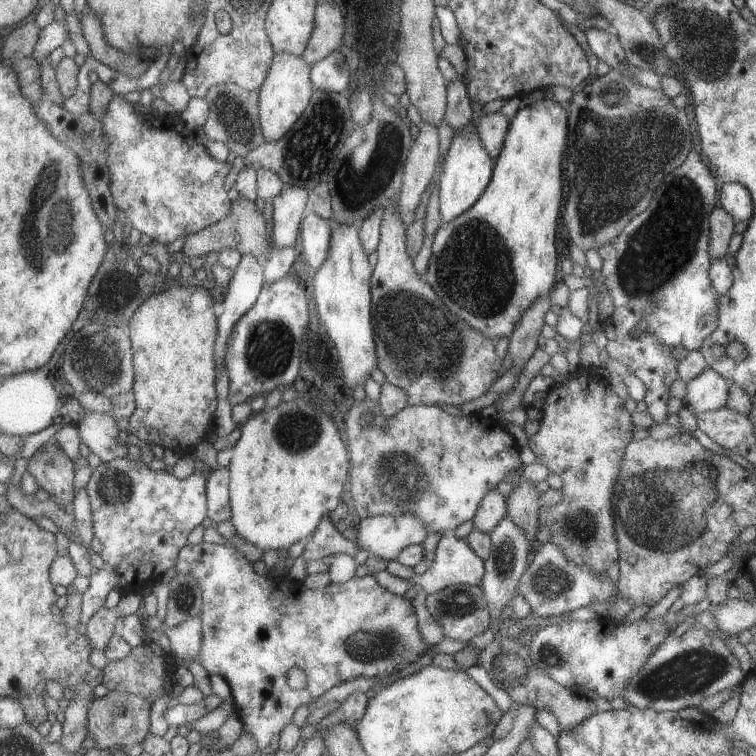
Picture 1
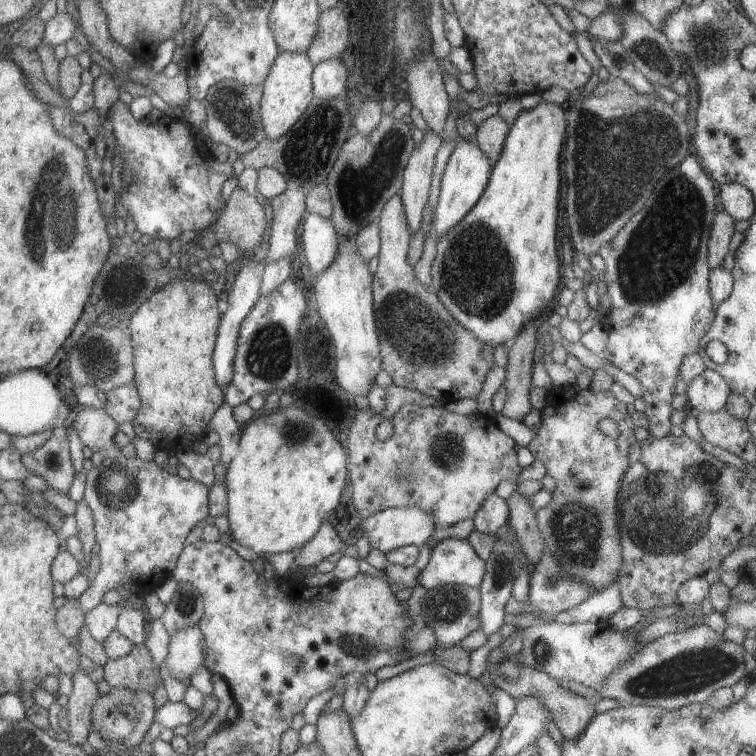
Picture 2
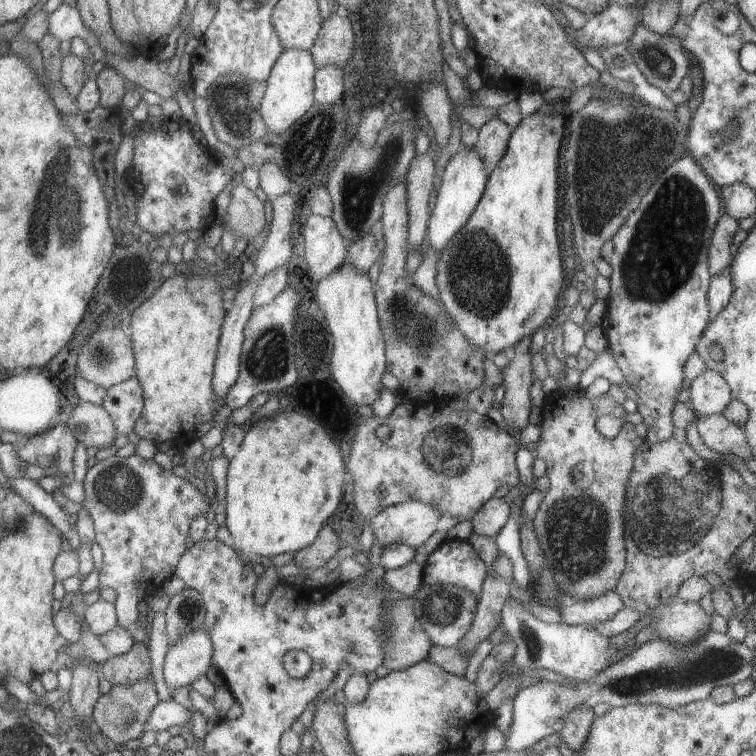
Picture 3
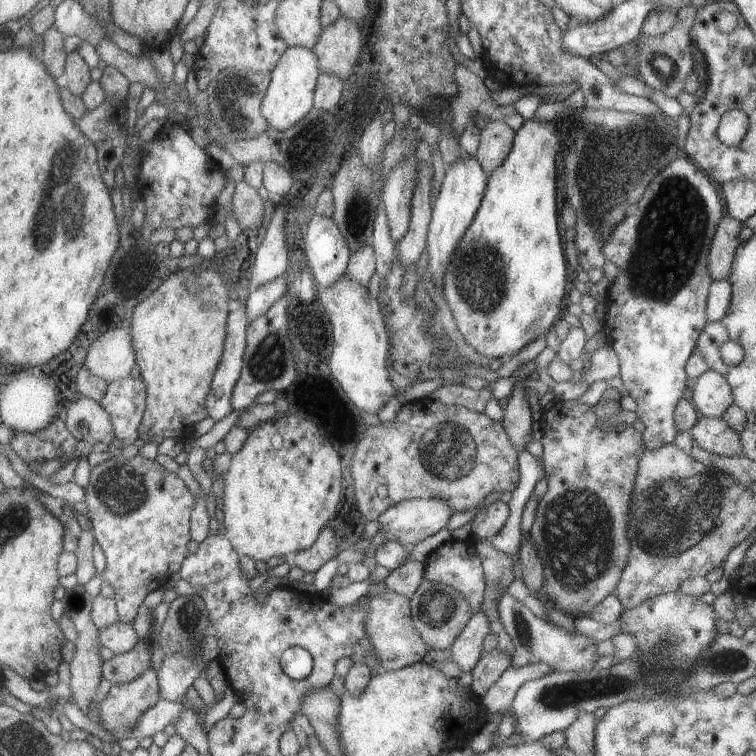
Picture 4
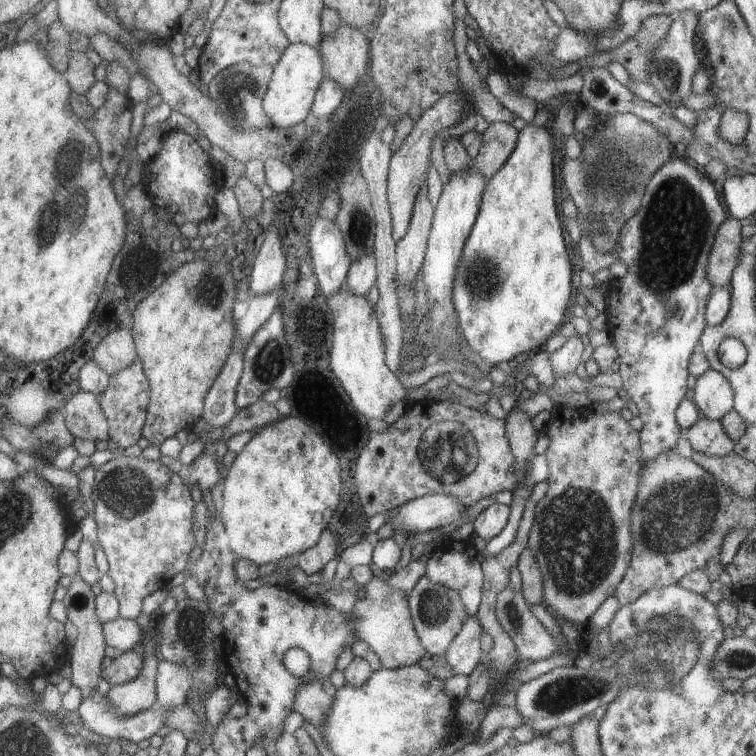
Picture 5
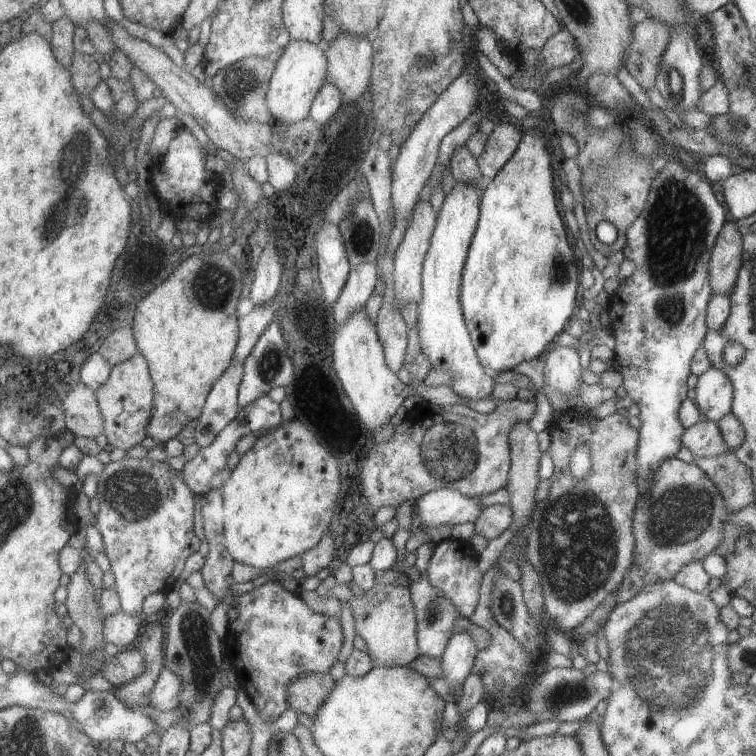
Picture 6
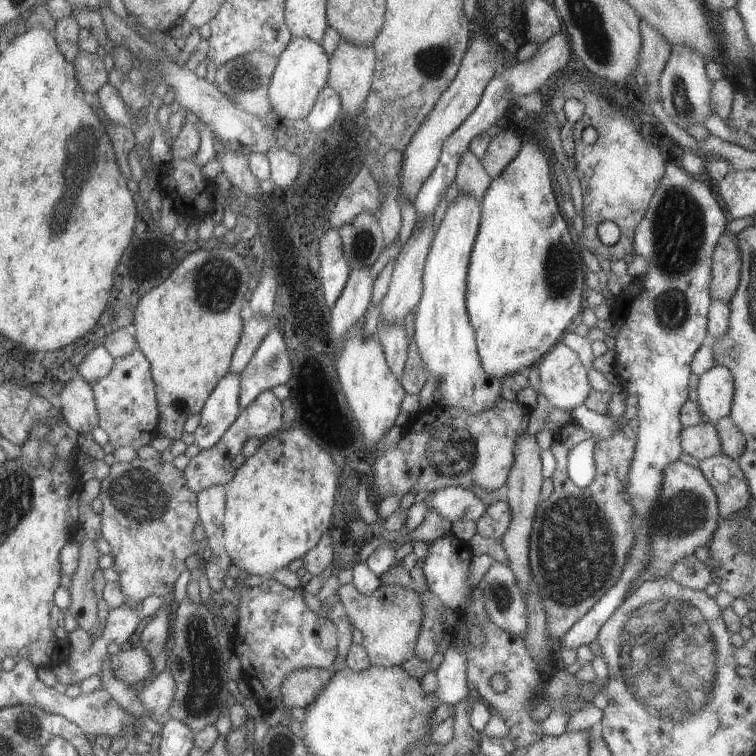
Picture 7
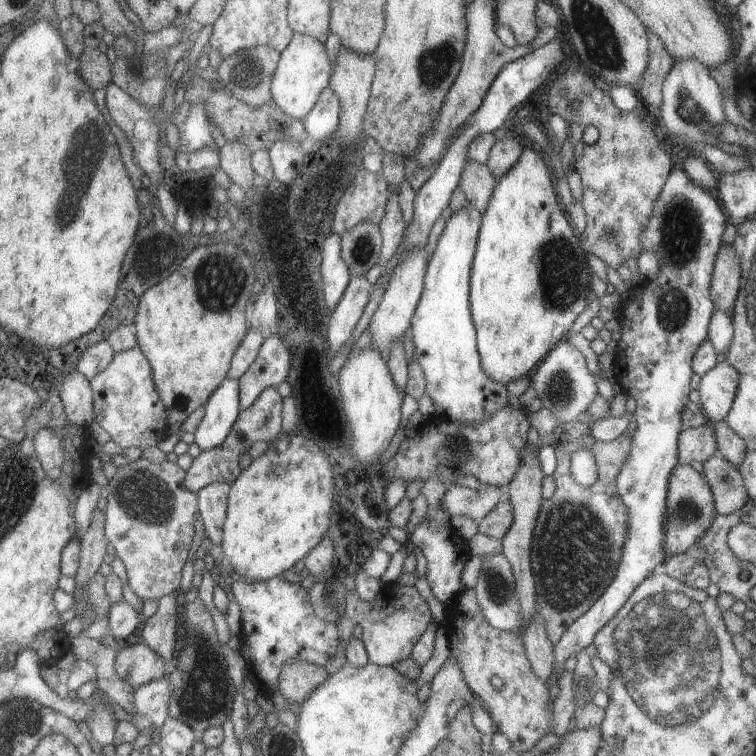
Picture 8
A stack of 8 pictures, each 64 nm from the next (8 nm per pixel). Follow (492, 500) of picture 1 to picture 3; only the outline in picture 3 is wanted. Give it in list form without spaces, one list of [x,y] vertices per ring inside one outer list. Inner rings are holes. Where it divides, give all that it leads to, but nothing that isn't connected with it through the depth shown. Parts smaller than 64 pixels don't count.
[[[491,497],[472,515],[472,531],[486,537],[495,536],[511,514],[510,504],[504,499]]]

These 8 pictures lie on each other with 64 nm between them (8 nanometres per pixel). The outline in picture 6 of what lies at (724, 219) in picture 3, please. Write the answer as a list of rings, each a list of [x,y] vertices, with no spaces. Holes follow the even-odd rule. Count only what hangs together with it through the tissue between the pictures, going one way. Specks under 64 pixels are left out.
[[[736,221],[723,223],[710,254],[708,279],[712,294],[730,294],[741,264],[742,235]]]

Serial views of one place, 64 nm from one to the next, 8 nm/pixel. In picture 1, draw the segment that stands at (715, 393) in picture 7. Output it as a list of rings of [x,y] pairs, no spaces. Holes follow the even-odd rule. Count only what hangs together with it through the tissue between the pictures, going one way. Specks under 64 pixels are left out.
[[[706,368],[696,377],[686,382],[686,393],[683,402],[692,408],[694,413],[714,411],[726,404],[728,381],[713,369]]]

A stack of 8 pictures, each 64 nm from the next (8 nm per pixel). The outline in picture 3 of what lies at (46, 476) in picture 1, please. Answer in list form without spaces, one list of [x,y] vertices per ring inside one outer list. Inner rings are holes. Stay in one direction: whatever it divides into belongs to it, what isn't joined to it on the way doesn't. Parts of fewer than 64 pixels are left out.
[[[57,425],[44,433],[29,437],[25,444],[15,447],[19,458],[27,464],[40,466],[48,476],[59,476],[61,484],[67,486],[74,481],[72,456],[76,440],[67,425]]]

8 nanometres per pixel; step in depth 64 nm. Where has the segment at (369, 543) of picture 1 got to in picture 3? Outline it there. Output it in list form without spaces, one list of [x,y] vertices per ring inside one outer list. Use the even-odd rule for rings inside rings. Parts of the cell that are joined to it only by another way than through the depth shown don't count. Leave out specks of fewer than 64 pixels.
[[[407,501],[398,505],[385,507],[379,514],[371,517],[366,522],[366,526],[372,530],[373,536],[377,538],[377,542],[382,547],[395,543],[416,548],[421,546],[437,530],[437,522],[439,522],[440,518],[440,512],[432,506],[424,505],[419,501]]]

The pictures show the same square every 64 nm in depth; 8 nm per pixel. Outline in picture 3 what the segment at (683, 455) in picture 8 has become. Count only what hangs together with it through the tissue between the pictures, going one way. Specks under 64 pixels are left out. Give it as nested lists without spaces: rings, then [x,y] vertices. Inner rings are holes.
[[[723,413],[697,415],[694,423],[703,444],[717,454],[733,454],[746,461],[753,459],[749,443],[745,438],[744,425],[729,422]]]

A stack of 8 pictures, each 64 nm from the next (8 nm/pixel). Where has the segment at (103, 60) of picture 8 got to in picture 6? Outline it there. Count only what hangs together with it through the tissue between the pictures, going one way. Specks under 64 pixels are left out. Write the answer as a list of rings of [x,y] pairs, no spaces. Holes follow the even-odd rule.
[[[73,52],[71,64],[67,70],[74,89],[83,96],[89,96],[94,86],[101,81],[98,76],[97,62],[91,55],[85,53]]]

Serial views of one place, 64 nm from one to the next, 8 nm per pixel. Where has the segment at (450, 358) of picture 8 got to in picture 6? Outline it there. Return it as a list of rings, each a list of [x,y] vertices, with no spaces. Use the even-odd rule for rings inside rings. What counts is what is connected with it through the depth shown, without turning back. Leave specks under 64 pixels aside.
[[[455,181],[436,214],[433,232],[422,262],[422,297],[417,303],[418,342],[430,368],[450,372],[451,390],[461,398],[479,400],[493,390],[494,381],[483,372],[475,354],[458,301],[460,276],[479,216],[482,188],[473,183]]]

